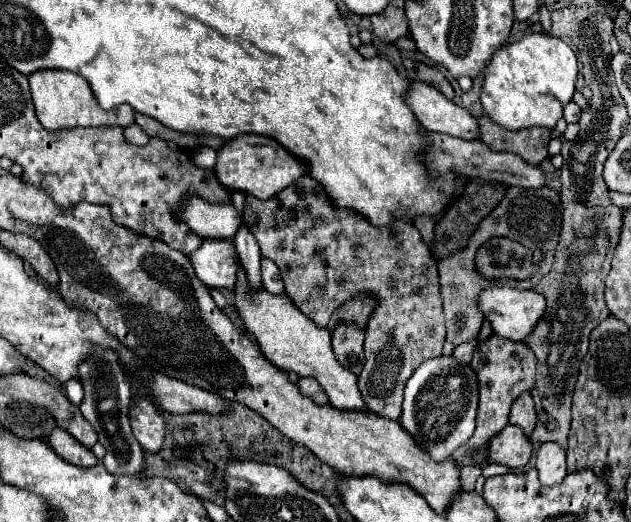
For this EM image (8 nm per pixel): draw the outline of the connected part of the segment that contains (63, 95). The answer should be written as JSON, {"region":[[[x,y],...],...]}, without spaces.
{"region":[[[44,69],[44,71],[32,73],[28,79],[30,79],[32,101],[36,107],[36,117],[42,123],[42,127],[48,131],[62,131],[62,129],[74,129],[74,127],[100,127],[100,125],[124,127],[134,123],[134,109],[126,103],[110,111],[102,111],[88,83],[80,75],[74,75],[70,71]]]}

